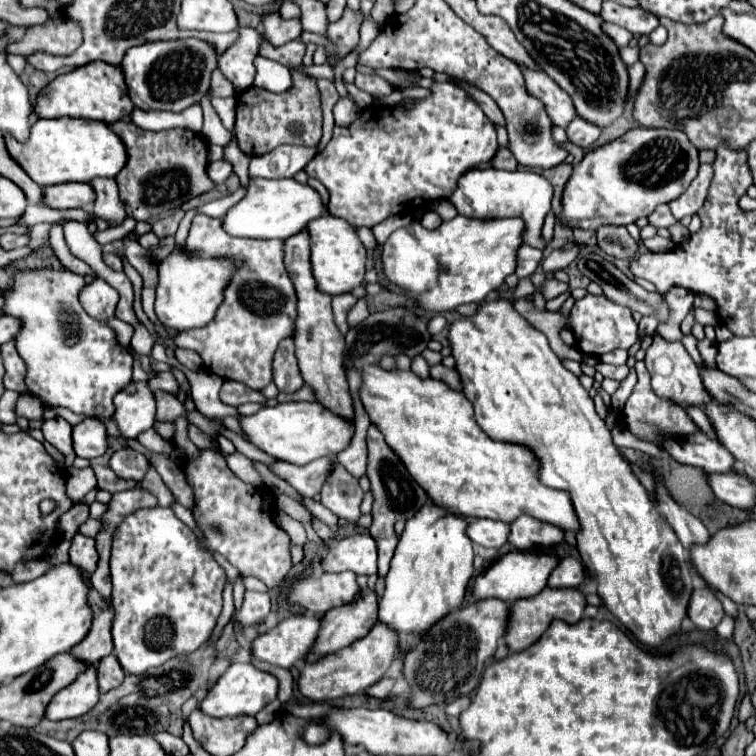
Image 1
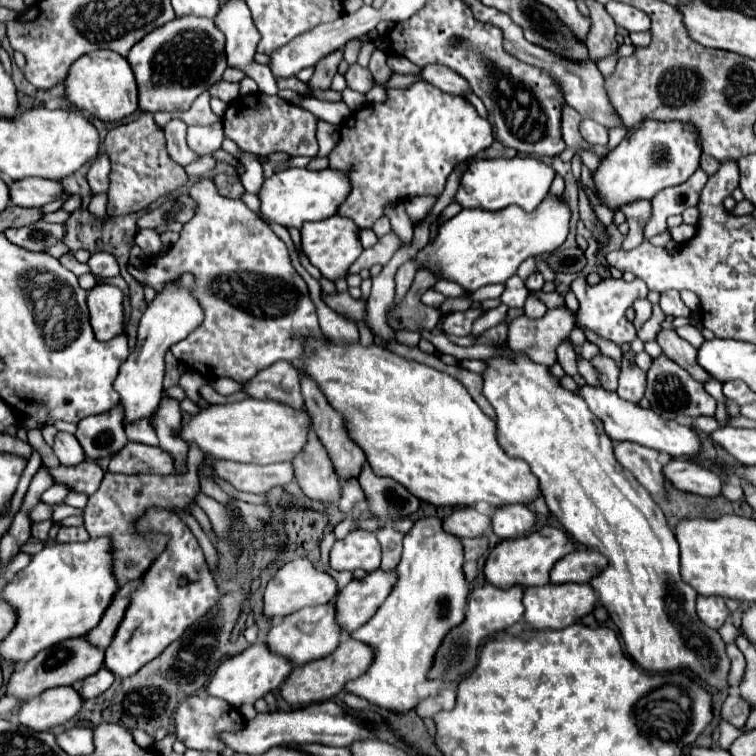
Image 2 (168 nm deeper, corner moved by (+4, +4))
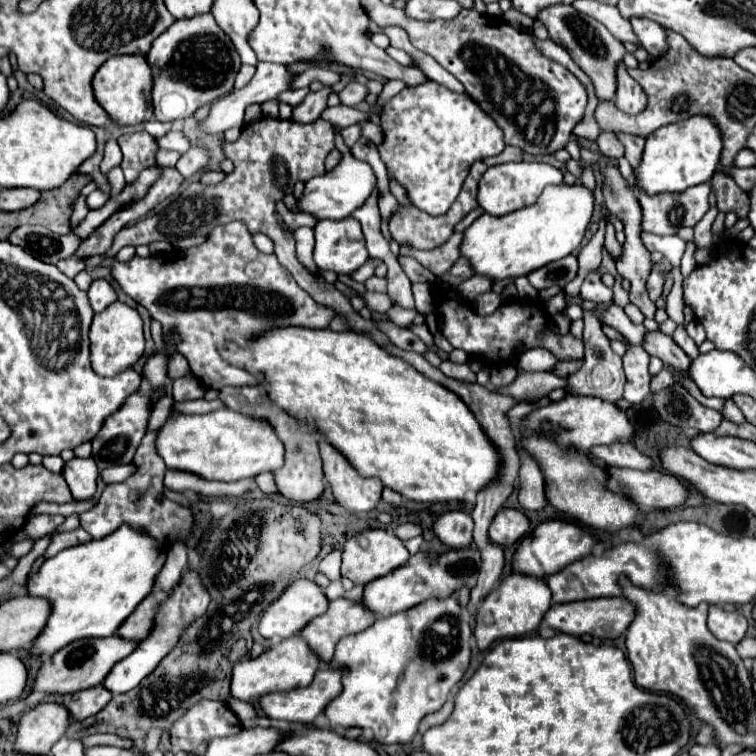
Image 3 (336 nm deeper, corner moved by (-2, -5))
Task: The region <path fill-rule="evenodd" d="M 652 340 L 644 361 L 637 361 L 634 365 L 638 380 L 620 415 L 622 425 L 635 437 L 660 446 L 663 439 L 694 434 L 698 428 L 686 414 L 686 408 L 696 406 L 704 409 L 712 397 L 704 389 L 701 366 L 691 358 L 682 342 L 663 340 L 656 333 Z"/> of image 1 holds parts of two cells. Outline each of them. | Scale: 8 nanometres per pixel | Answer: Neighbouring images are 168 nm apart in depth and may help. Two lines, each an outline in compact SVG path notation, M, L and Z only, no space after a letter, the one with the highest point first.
M656 333L652 335L652 340L653 343L646 351L644 364L648 374L651 375L651 389L654 394L675 403L680 408L696 406L704 409L704 406L711 403L712 397L704 389L702 377L700 377L701 366L691 358L682 342L663 340Z
M644 361L635 363L634 371L637 373L637 382L633 393L627 399L621 415L622 425L627 427L635 437L646 440L649 443L660 446L663 439L671 437L683 437L694 434L698 429L686 414L686 409L676 406L673 402L668 402L663 398L657 397L651 389L651 375L648 374Z

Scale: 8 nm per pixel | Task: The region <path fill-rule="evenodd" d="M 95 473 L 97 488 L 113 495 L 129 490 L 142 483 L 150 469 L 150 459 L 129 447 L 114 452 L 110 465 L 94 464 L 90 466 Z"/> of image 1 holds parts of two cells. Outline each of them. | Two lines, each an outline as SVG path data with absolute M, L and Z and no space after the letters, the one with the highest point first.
M129 447L114 452L110 459L110 468L122 480L142 483L150 469L150 459Z
M93 463L90 468L93 469L93 473L95 473L97 488L111 492L112 495L116 492L129 490L131 487L138 485L136 481L127 481L118 478L118 476L115 475L115 472L111 470L110 465L102 466Z

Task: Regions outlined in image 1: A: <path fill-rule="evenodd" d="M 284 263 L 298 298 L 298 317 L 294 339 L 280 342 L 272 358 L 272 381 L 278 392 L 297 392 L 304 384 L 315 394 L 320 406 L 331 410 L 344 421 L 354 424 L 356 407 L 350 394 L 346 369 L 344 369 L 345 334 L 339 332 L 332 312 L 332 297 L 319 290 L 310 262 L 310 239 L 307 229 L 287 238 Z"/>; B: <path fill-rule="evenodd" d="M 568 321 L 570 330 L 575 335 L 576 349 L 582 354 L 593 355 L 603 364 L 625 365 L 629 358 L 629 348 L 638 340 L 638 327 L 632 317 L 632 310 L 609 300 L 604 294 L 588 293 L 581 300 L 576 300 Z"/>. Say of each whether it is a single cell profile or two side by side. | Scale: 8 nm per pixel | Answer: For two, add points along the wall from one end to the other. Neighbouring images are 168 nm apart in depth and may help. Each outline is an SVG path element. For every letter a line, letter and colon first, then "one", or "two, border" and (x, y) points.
A: two, border (294, 339), (294, 355), (304, 383)
B: two, border (627, 350), (617, 347), (602, 353), (597, 358)

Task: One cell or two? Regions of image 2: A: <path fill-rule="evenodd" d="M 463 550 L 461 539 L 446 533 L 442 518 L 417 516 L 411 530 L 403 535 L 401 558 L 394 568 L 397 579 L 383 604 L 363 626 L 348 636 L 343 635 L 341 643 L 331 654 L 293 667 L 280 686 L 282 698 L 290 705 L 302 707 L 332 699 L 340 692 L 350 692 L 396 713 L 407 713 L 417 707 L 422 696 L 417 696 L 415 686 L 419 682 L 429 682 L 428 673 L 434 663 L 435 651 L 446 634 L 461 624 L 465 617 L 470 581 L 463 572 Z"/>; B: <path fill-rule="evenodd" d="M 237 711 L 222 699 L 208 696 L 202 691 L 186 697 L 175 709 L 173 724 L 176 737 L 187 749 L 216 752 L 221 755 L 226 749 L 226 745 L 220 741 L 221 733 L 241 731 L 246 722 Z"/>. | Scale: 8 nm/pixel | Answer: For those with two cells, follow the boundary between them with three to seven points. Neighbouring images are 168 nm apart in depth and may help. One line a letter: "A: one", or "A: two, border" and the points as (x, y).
A: two, border (350, 636), (368, 644), (372, 649), (372, 656), (367, 669), (345, 683), (346, 691)
B: one

